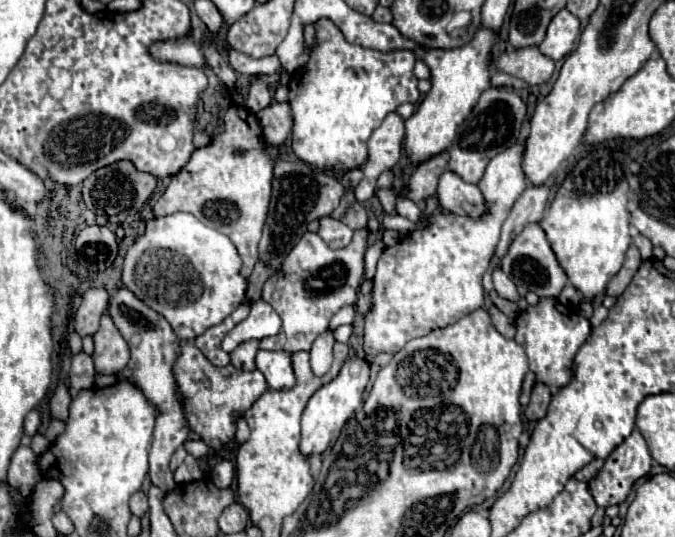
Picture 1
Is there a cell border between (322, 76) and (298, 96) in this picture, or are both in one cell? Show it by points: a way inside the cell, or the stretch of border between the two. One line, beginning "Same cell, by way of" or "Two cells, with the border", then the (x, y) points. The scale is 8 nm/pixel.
Same cell, by way of (306, 80)

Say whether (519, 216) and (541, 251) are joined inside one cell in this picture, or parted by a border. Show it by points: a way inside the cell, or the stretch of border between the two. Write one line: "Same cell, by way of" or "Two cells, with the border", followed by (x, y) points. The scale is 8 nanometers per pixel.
Two cells, with the border (497, 268), (513, 238), (519, 235), (527, 224), (538, 223)

